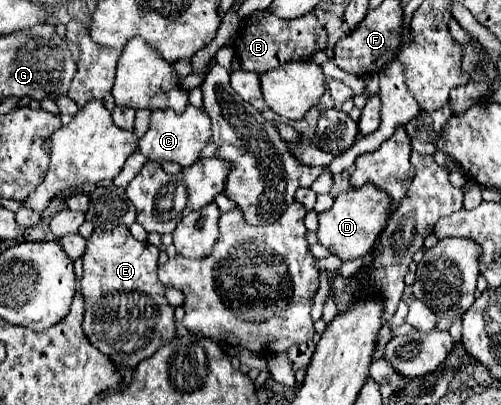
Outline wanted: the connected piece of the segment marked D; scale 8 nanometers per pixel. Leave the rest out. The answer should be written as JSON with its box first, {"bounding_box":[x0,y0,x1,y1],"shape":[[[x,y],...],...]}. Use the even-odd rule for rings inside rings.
{"bounding_box":[317,185,391,261],"shape":[[[363,185],[361,189],[349,189],[335,197],[331,209],[319,213],[317,239],[331,255],[337,255],[341,261],[353,261],[369,255],[375,247],[375,239],[383,231],[389,217],[391,199],[373,185]]]}

